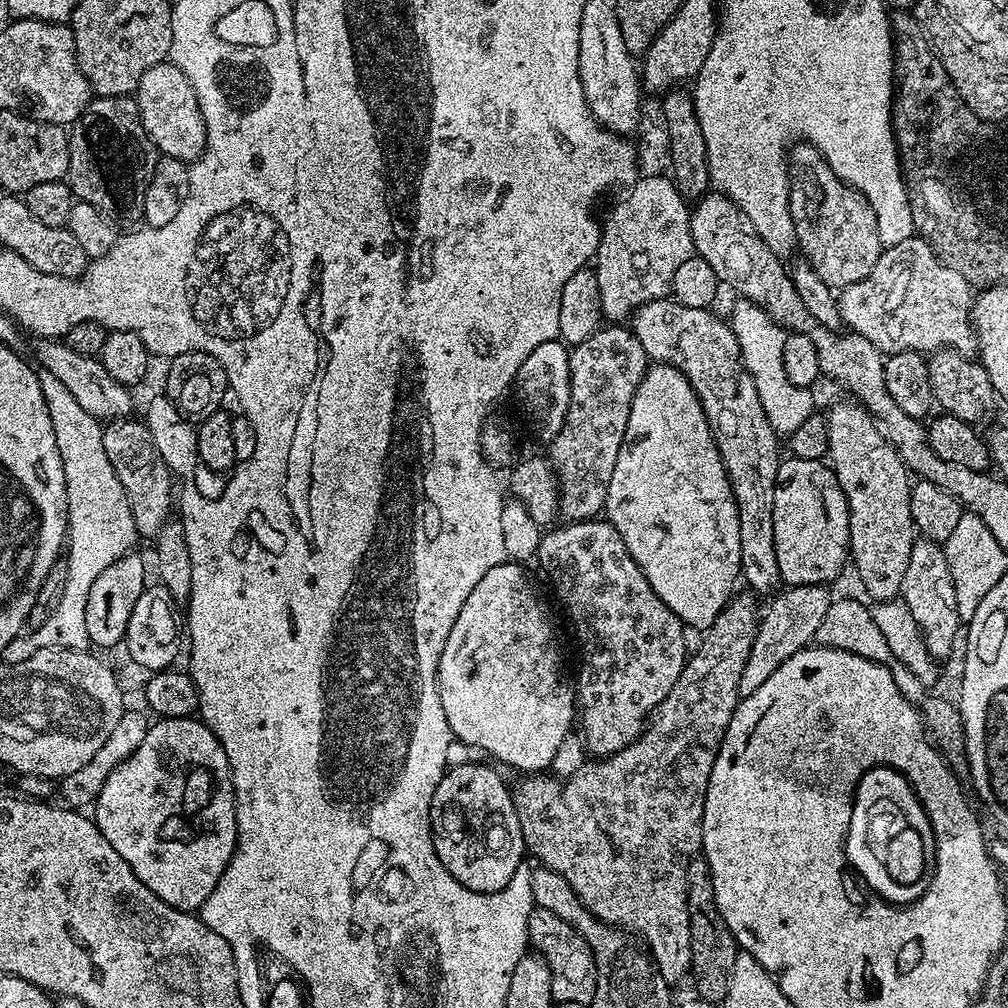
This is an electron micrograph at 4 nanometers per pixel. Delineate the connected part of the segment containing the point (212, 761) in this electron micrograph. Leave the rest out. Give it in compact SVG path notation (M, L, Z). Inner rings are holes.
M187 716L186 718L157 719L149 727L146 738L142 738L142 746L138 746L138 750L134 750L134 754L130 754L130 758L126 758L113 772L107 773L103 777L94 811L96 811L94 821L98 830L106 836L107 842L110 842L114 849L118 850L118 854L122 858L126 858L126 862L129 863L134 874L138 874L138 878L150 890L154 890L154 894L158 898L162 898L162 901L180 911L195 913L204 905L206 898L210 898L210 890L214 890L214 886L218 886L218 878L222 878L222 874L232 860L232 855L236 849L236 795L232 785L232 771L228 765L226 750L222 750L218 738L208 729L208 725L199 718Z

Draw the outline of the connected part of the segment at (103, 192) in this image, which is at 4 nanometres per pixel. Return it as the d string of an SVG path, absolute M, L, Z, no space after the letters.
M96 96L86 110L71 125L68 132L70 166L66 182L72 187L72 195L79 203L94 206L106 219L117 226L136 226L143 221L146 206L146 186L154 178L154 166L158 159L156 144L146 134L140 121L140 111L132 96Z

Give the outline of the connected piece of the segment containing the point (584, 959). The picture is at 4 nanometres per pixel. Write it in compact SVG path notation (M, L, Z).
M551 906L533 907L528 923L528 938L541 960L546 962L550 970L552 983L552 999L557 1005L562 1002L578 1002L582 1006L591 1005L596 989L596 963L590 946L578 934L570 922L562 922L558 914L554 914Z

